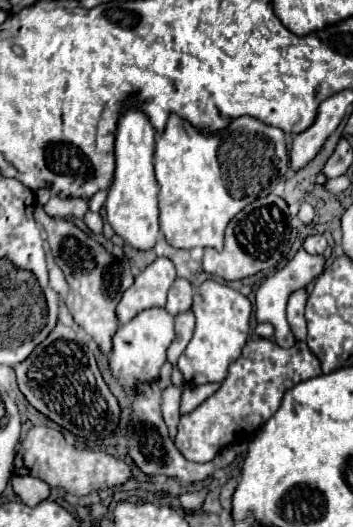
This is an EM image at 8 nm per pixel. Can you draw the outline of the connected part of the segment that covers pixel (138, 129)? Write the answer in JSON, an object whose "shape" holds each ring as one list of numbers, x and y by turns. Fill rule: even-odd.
{"shape":[[136,95,128,99,118,119,116,131,116,173,106,199,106,215,112,229,136,249,152,249,160,237,158,229,158,183,154,179,154,139,156,129,152,127,146,113,134,105]]}

